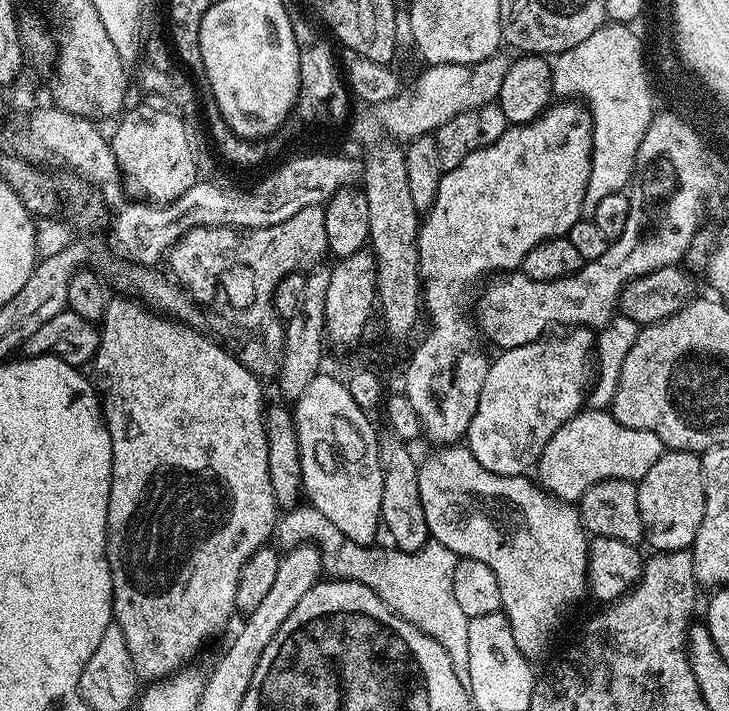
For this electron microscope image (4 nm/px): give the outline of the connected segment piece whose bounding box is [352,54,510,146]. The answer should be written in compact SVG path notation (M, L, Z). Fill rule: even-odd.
M497 54L473 64L434 64L425 67L425 72L412 88L401 90L397 96L390 98L390 102L365 107L364 113L353 122L352 132L364 146L383 141L385 137L396 142L407 142L435 133L437 128L450 122L450 118L493 103L500 95L509 63L509 57Z

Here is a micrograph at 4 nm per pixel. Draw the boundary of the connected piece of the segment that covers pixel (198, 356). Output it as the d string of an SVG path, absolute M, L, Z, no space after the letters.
M128 294L114 295L107 301L100 329L100 345L96 351L94 387L100 397L104 424L112 435L112 481L108 503L108 561L112 575L112 615L114 623L126 634L126 646L134 662L137 677L144 682L163 680L179 672L196 656L196 651L211 636L216 636L228 624L236 612L238 574L242 566L259 548L273 539L278 528L278 509L274 498L274 486L270 486L270 462L268 439L264 425L266 404L260 389L261 377L256 376L231 351L203 336L199 327L171 319L152 311L139 299Z

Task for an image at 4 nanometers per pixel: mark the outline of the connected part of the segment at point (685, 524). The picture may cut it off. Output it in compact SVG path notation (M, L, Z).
M666 450L638 481L637 492L644 540L649 544L649 549L658 552L691 549L706 510L704 471L700 456L694 452Z

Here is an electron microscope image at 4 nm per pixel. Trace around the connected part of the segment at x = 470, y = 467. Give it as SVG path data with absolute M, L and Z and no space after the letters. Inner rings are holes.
M445 445L437 448L440 449L428 455L424 460L422 458L418 466L418 492L419 498L422 500L422 508L426 515L429 537L441 542L448 550L453 550L458 558L474 558L475 561L485 562L486 566L489 566L490 570L494 571L494 576L498 581L501 609L510 622L514 642L517 643L518 650L521 650L525 657L529 660L535 660L536 657L545 652L552 640L554 632L565 620L570 610L579 602L584 592L586 594L588 590L588 546L590 540L583 526L583 522L580 519L580 513L575 505L549 495L540 487L537 481L533 479L531 481L529 479L531 477L527 475L508 476L494 474L493 471L486 470L486 468L474 458L465 445Z

